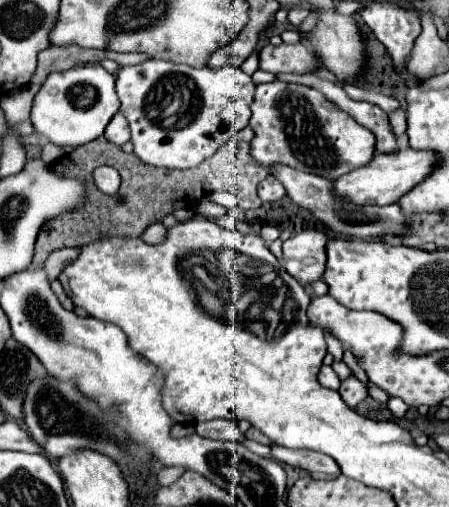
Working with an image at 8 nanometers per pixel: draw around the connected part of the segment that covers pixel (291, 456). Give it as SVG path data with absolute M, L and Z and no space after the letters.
M272 444L272 458L290 466L304 468L308 472L324 472L324 474L338 474L340 468L336 460L330 456L324 456L322 452L312 452L312 450L292 450L292 448L282 448L278 444Z

